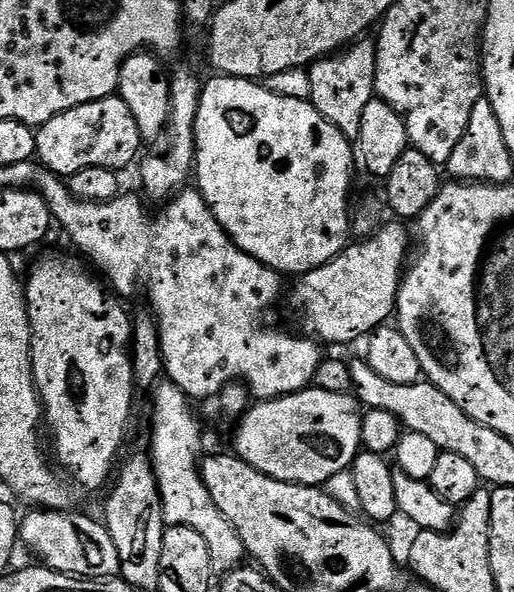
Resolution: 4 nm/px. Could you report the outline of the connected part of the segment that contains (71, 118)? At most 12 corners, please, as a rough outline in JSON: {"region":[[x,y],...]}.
{"region":[[118,96],[70,108],[36,130],[39,165],[124,172],[141,157]]}

